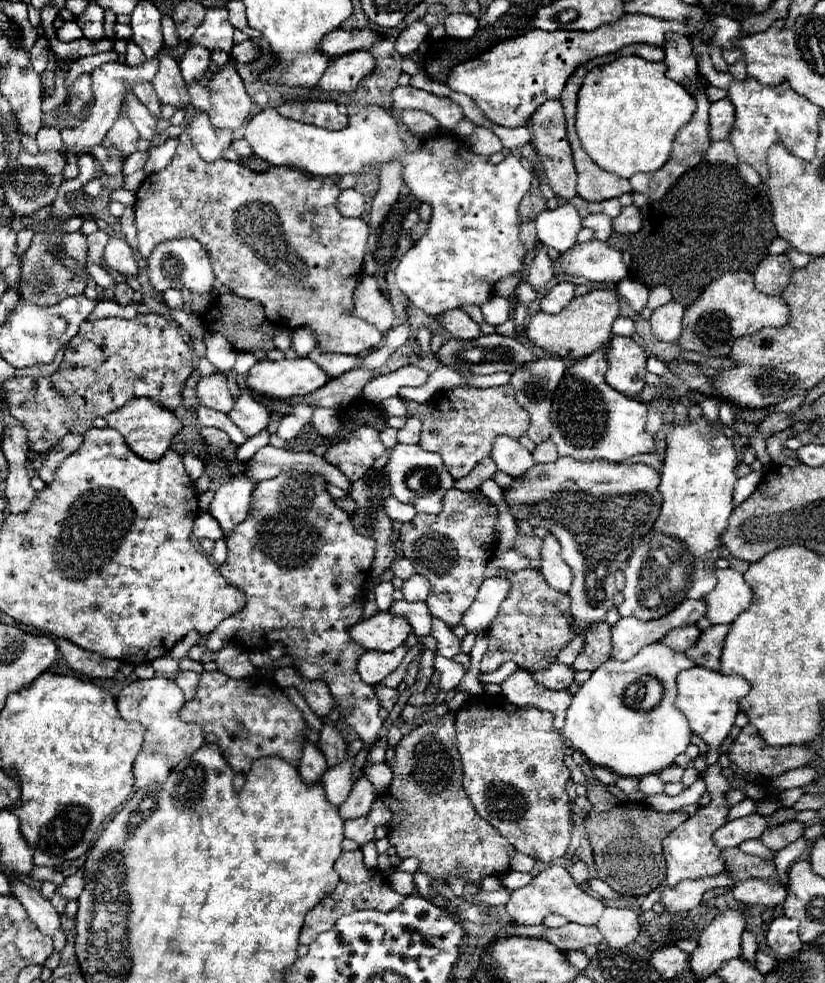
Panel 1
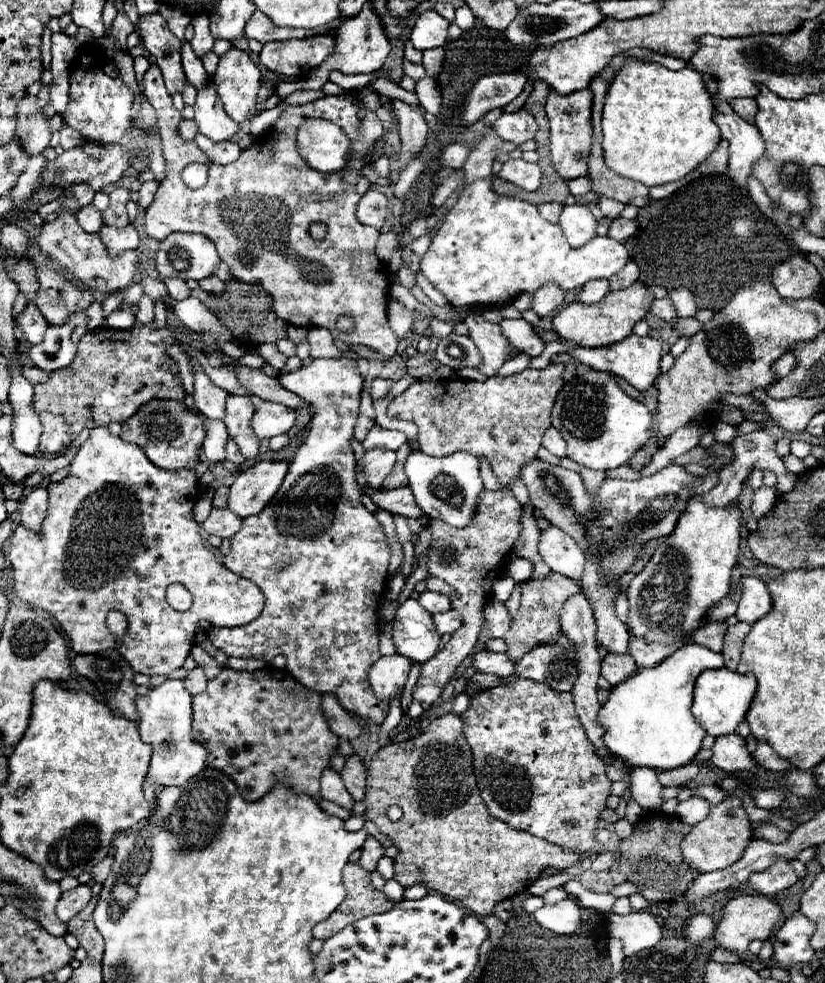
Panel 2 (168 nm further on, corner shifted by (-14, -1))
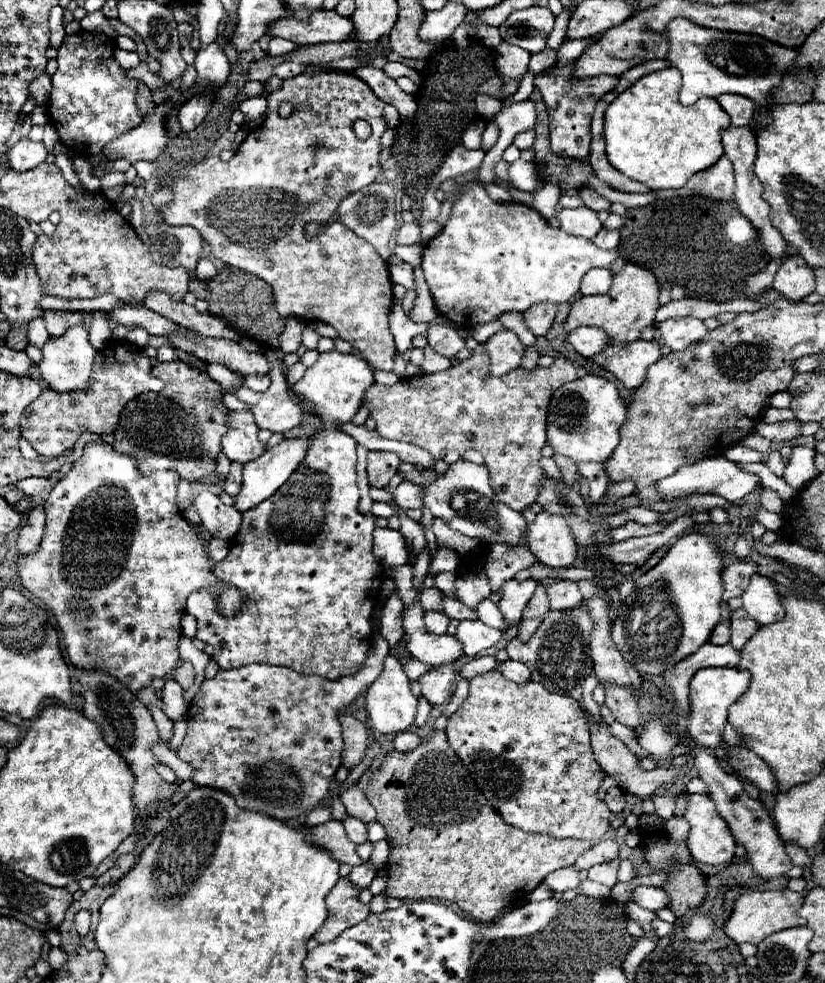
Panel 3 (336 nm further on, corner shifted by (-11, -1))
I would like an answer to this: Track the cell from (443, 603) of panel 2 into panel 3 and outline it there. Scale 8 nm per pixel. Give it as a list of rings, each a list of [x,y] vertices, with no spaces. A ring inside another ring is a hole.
[[[425,611],[425,625],[431,633],[447,633],[451,619],[443,611]]]

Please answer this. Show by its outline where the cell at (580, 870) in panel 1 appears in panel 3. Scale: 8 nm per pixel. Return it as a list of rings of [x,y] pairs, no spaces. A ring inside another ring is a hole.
[[[605,839],[605,841],[599,841],[595,843],[589,851],[585,851],[579,859],[577,859],[577,865],[581,869],[589,869],[597,863],[607,863],[607,861],[613,861],[615,857],[619,855],[619,843],[617,841],[611,841],[611,839]]]

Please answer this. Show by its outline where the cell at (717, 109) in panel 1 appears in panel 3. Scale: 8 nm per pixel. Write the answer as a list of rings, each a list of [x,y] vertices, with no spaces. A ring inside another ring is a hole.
[[[721,95],[717,101],[729,113],[733,127],[741,127],[741,125],[747,125],[747,123],[751,125],[753,123],[751,119],[753,119],[753,113],[755,113],[757,105],[751,99],[743,97],[743,95]]]

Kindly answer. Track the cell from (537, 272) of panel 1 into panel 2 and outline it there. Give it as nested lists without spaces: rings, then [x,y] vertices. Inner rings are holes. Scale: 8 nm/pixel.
[[[544,285],[538,293],[534,293],[532,311],[538,317],[548,317],[548,315],[554,315],[556,309],[562,307],[564,301],[566,301],[566,293],[560,287],[556,287],[556,285]]]

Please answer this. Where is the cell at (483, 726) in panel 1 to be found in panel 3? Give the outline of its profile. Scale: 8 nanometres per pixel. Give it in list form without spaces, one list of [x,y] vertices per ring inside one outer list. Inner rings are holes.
[[[493,669],[489,673],[473,677],[469,681],[469,695],[461,703],[461,707],[449,717],[445,733],[449,737],[449,745],[457,751],[457,755],[469,767],[469,771],[471,771],[477,787],[483,791],[483,795],[487,797],[489,805],[503,817],[505,823],[509,823],[509,825],[513,825],[517,829],[523,829],[527,833],[537,833],[537,835],[587,839],[587,841],[593,841],[593,843],[599,841],[599,839],[603,839],[603,835],[605,835],[605,831],[609,829],[609,823],[611,823],[611,811],[607,809],[605,801],[599,799],[599,789],[601,789],[601,783],[605,779],[605,773],[603,773],[603,769],[599,767],[599,763],[591,755],[591,747],[589,747],[589,739],[587,739],[587,721],[579,715],[579,703],[573,697],[549,693],[541,683],[535,683],[535,681],[513,683],[513,681],[505,679],[501,673],[495,673],[495,669]]]

